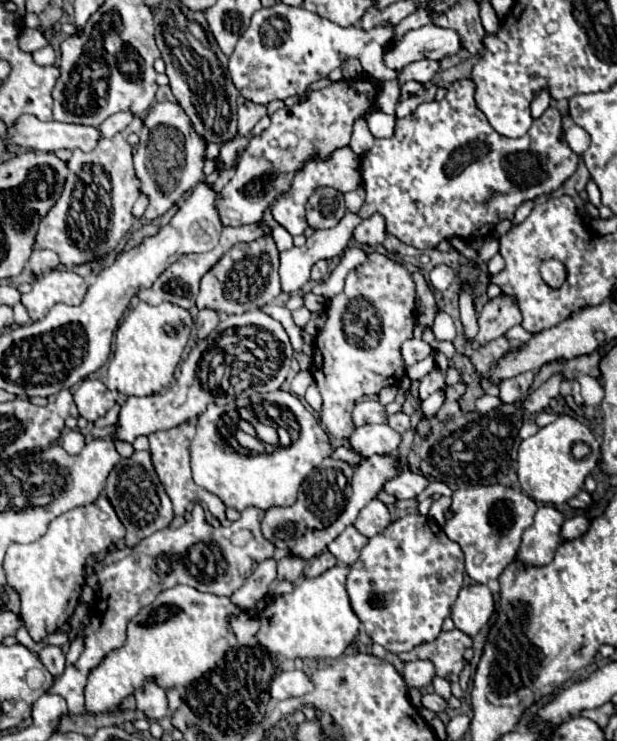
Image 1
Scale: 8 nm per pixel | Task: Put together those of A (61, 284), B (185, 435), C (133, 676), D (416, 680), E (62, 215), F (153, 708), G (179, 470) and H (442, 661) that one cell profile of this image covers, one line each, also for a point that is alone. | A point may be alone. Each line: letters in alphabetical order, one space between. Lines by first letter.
A
B G
C
D
E
F
H

